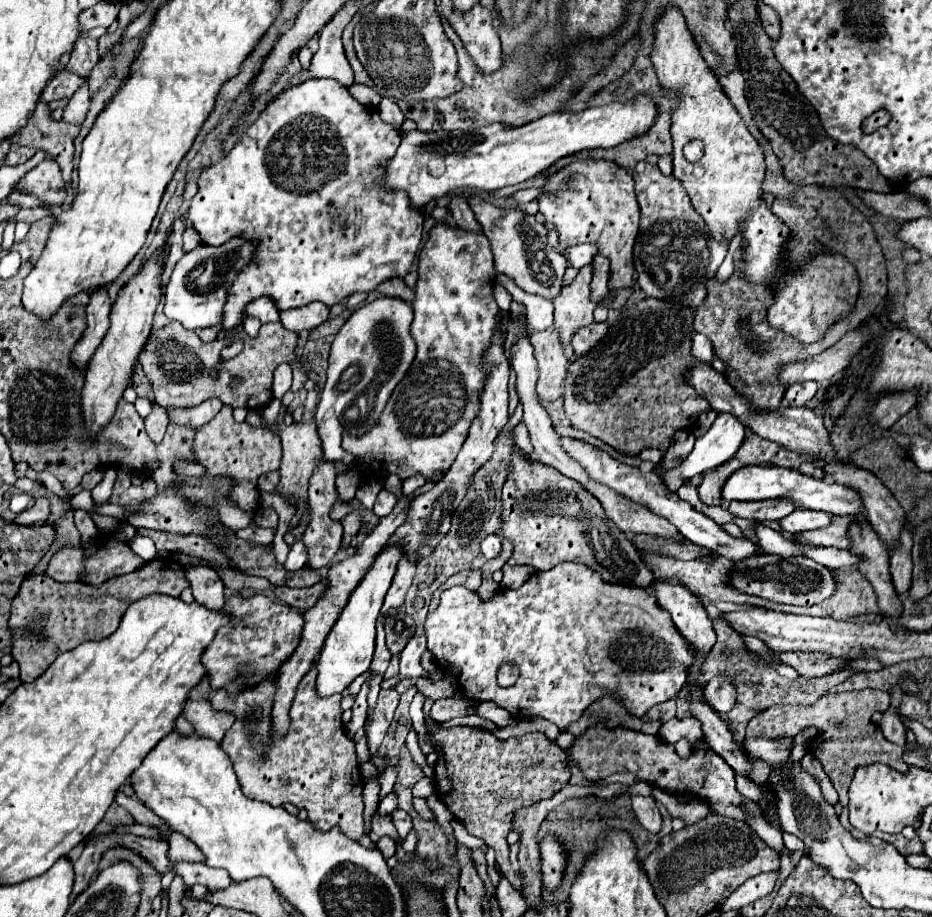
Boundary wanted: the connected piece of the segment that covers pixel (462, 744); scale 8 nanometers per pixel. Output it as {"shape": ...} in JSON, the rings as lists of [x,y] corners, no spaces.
{"shape":[[[428,720],[428,728],[432,730],[432,738],[436,744],[436,754],[438,754],[438,762],[434,766],[436,772],[436,790],[440,794],[436,794],[444,806],[458,818],[462,820],[462,824],[466,826],[466,830],[484,840],[488,848],[496,850],[496,862],[500,864],[500,872],[508,878],[508,882],[522,892],[524,888],[524,878],[520,872],[516,872],[510,866],[510,850],[508,850],[508,842],[506,836],[510,832],[510,824],[512,824],[512,816],[514,810],[522,808],[522,806],[530,806],[536,804],[544,798],[552,798],[556,792],[560,792],[568,780],[570,780],[570,760],[568,754],[554,742],[550,742],[544,734],[536,732],[524,738],[514,738],[514,742],[502,742],[496,736],[492,736],[490,732],[482,732],[478,728],[450,728],[450,730],[442,730],[438,728],[432,720]]]}

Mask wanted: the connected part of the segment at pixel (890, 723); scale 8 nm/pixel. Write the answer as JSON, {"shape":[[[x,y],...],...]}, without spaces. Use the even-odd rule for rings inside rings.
{"shape":[[[892,690],[892,704],[890,704],[888,712],[884,712],[882,722],[880,722],[878,726],[880,726],[882,734],[884,734],[890,742],[894,742],[894,744],[906,748],[906,728],[904,728],[904,724],[900,722],[900,718],[896,716],[896,712],[898,712],[898,702],[900,702],[902,696],[904,696],[904,694],[902,694],[900,690]]]}

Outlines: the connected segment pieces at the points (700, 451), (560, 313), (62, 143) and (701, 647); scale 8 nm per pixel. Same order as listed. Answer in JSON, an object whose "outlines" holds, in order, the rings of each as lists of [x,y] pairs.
{"outlines":[[[[718,414],[718,418],[714,420],[714,424],[710,426],[710,430],[708,430],[704,436],[696,438],[696,444],[694,444],[692,452],[686,456],[686,460],[684,460],[682,464],[674,466],[672,470],[662,470],[662,472],[660,472],[662,482],[666,484],[666,488],[668,488],[670,492],[676,492],[676,490],[682,486],[682,482],[686,482],[686,480],[690,480],[690,478],[702,474],[702,472],[706,472],[706,470],[714,470],[714,468],[718,468],[720,464],[724,464],[726,460],[730,460],[730,458],[736,454],[736,450],[740,448],[744,436],[746,436],[746,430],[744,430],[744,426],[742,426],[734,416]]],[[[592,264],[580,268],[578,276],[572,284],[564,286],[560,296],[554,300],[554,326],[558,328],[560,336],[564,336],[564,348],[568,360],[574,360],[572,348],[568,348],[568,338],[576,328],[588,326],[594,322],[594,304],[590,302],[590,280],[594,268]]],[[[38,102],[36,112],[32,114],[32,120],[26,128],[18,132],[18,136],[12,136],[10,142],[18,142],[22,146],[32,146],[38,150],[48,152],[50,158],[54,158],[60,168],[66,184],[70,186],[70,174],[72,174],[72,160],[74,160],[74,138],[80,132],[80,124],[68,124],[68,122],[54,122],[50,118],[50,110],[46,104]]],[[[654,580],[652,588],[658,604],[666,608],[672,614],[672,620],[678,628],[678,632],[698,650],[698,662],[696,666],[702,666],[702,660],[706,652],[716,642],[716,632],[712,626],[712,620],[706,614],[706,608],[702,602],[684,586],[670,584],[668,580]]]]}

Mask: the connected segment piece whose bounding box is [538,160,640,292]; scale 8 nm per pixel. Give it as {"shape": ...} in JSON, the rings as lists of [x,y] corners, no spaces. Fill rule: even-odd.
{"shape":[[[584,160],[572,162],[560,172],[552,174],[544,186],[544,196],[538,200],[540,212],[552,224],[556,224],[560,234],[560,246],[570,248],[574,244],[598,244],[600,254],[610,258],[612,276],[610,290],[616,292],[622,286],[636,286],[634,266],[632,266],[632,246],[638,232],[638,200],[634,194],[634,180],[628,170],[618,168],[614,162],[606,160]]]}

